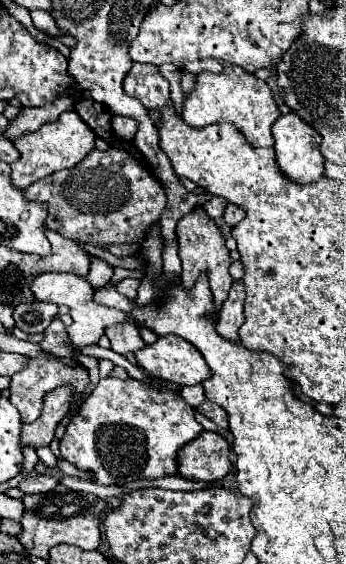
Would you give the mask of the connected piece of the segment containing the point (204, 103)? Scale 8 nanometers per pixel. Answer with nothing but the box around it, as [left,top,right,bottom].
[183,66,279,148]

